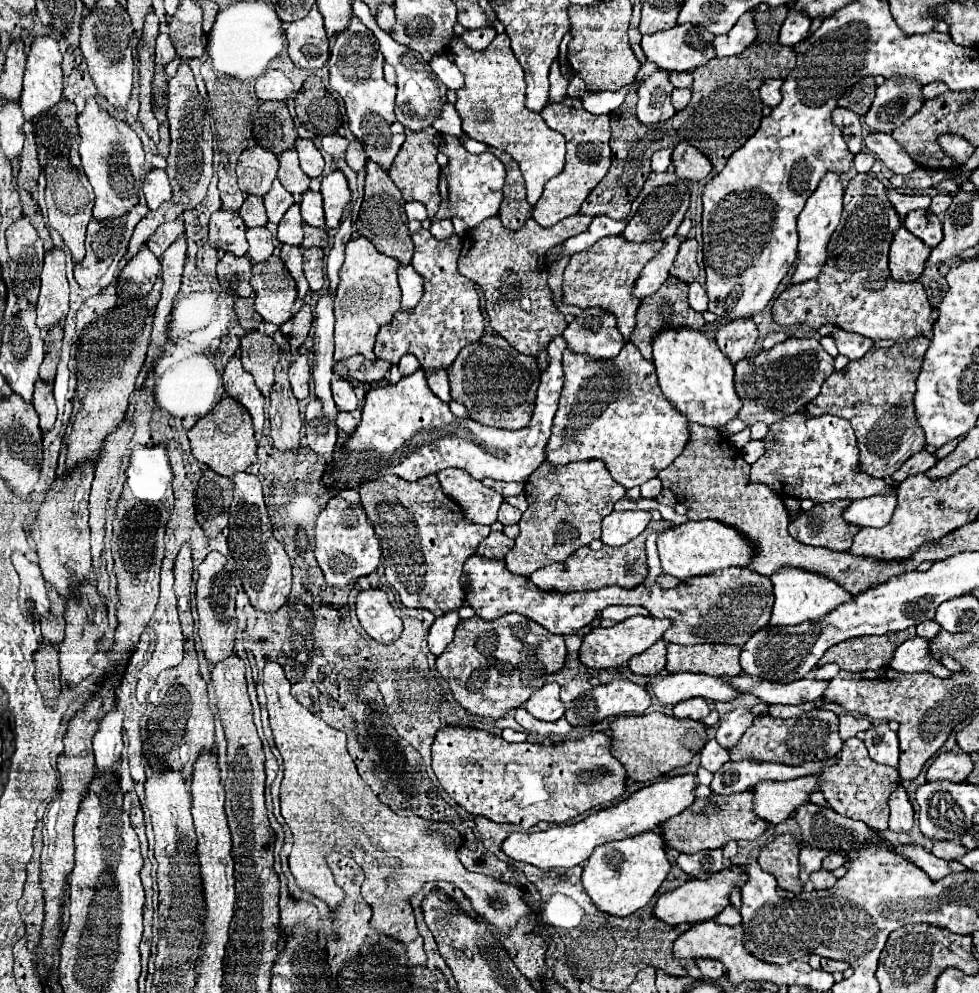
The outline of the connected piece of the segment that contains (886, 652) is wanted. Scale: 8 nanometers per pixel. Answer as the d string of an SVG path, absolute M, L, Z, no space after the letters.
M908 628L904 632L888 632L884 636L850 638L848 642L832 646L824 654L824 658L820 658L820 666L836 662L842 670L848 672L878 670L882 666L888 666L894 656L894 650L910 638L916 638L916 628Z

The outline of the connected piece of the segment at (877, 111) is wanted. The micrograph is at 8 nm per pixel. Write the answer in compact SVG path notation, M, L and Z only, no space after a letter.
M886 80L882 86L876 88L876 98L868 114L862 118L864 124L874 132L896 130L906 118L910 118L924 104L920 90L922 84L918 82Z

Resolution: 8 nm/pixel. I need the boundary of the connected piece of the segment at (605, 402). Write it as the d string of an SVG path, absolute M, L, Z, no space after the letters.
M626 342L622 352L610 360L594 360L588 358L586 354L572 354L570 350L566 350L564 372L566 372L566 382L562 388L558 414L554 416L552 436L546 446L548 464L566 466L570 462L584 462L598 458L606 464L608 472L618 484L622 484L624 488L632 488L658 476L660 470L664 470L672 460L676 460L676 456L680 456L690 436L688 420L670 406L664 394L660 394L652 362L644 360L632 342Z

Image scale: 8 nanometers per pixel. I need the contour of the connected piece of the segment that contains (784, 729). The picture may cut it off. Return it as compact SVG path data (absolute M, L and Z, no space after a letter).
M814 708L802 716L780 720L772 716L754 718L754 724L744 732L736 748L730 750L730 760L756 760L756 762L778 762L788 766L800 766L810 760L824 760L842 750L844 742L838 736L838 716L830 710Z

